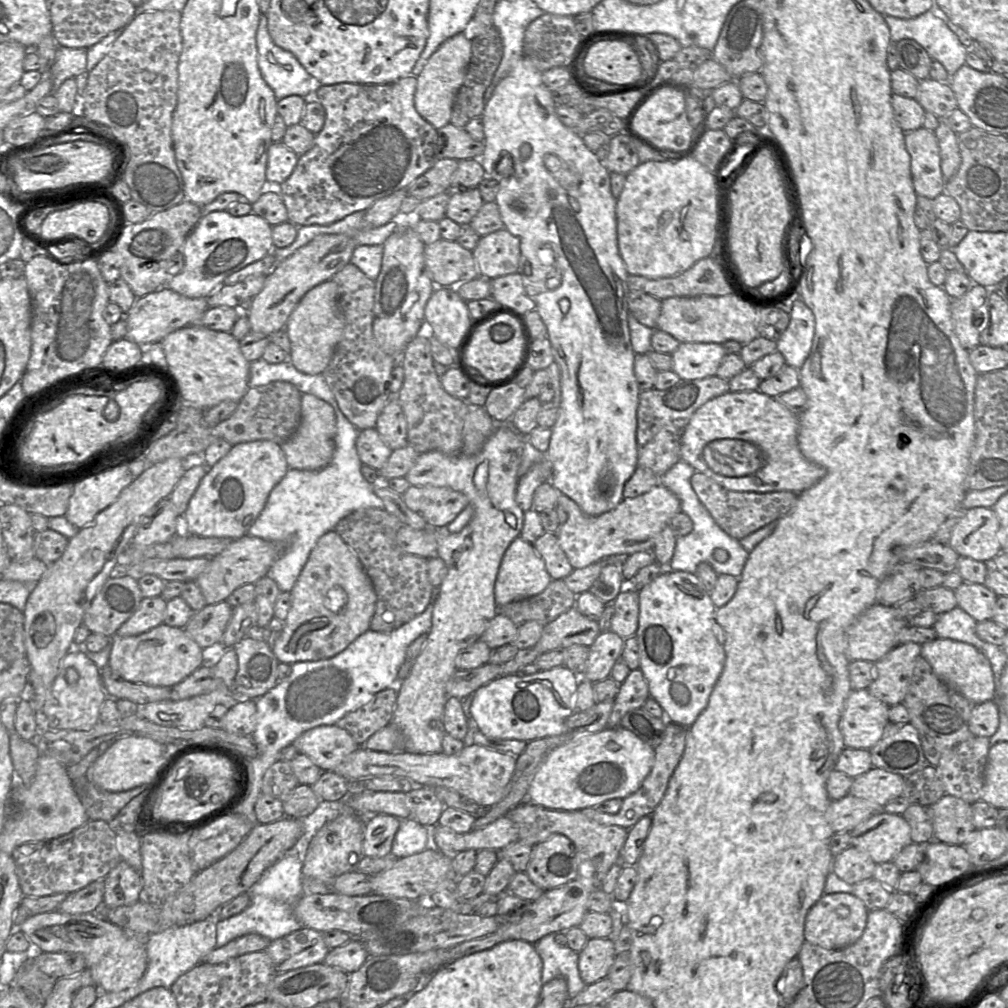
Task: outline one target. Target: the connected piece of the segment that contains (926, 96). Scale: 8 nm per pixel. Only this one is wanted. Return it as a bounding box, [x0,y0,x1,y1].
[915,77,958,119]

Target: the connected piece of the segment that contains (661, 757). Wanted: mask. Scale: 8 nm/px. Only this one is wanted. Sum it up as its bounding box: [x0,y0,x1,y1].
[581,721,687,829]

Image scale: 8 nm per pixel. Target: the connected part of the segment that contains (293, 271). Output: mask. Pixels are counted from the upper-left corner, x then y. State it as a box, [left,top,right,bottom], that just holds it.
[247,234,355,335]

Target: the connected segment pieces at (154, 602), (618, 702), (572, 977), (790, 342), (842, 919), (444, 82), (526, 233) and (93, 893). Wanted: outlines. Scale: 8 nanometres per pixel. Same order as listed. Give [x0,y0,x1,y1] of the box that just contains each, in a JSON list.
[[117,596,167,636],[607,669,649,727],[534,933,586,1004],[777,298,815,369],[804,893,868,950],[414,30,472,130],[479,59,641,516],[57,879,104,914]]

